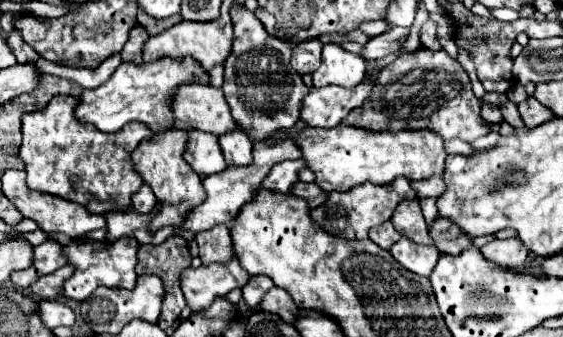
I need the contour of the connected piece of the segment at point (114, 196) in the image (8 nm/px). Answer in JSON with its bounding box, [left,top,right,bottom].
[19,95,151,213]

